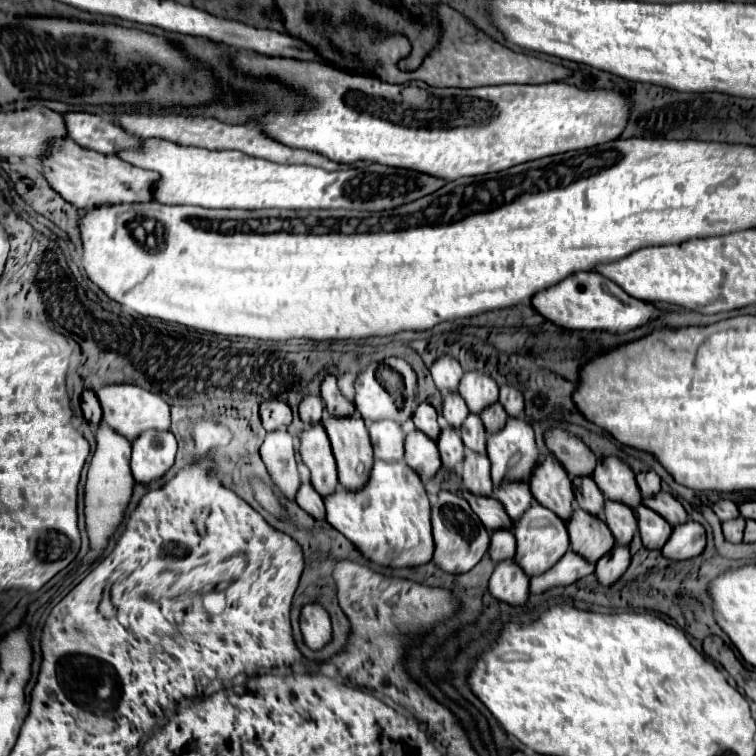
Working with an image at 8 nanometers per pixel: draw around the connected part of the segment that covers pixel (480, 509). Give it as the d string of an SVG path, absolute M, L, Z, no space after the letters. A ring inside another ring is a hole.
M464 493L464 497L468 499L468 503L472 505L474 513L480 517L482 525L488 531L496 531L496 529L512 529L512 519L506 515L506 509L502 509L502 503L498 499L492 497L474 497Z

